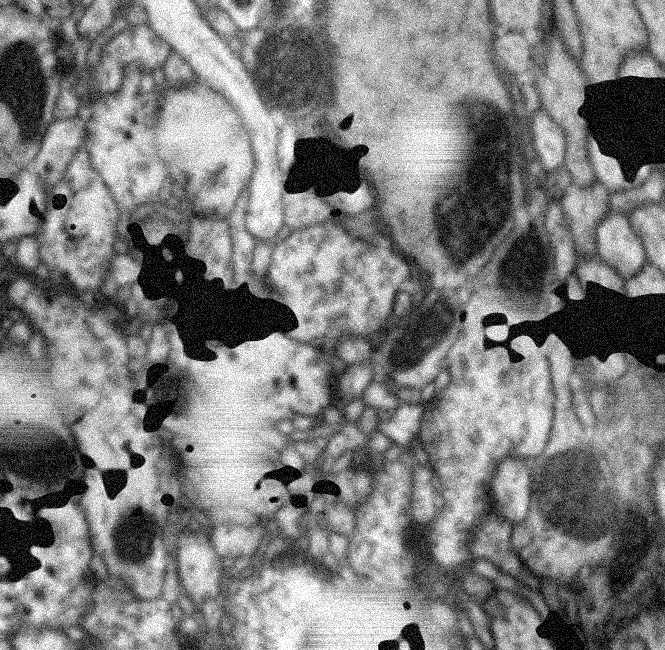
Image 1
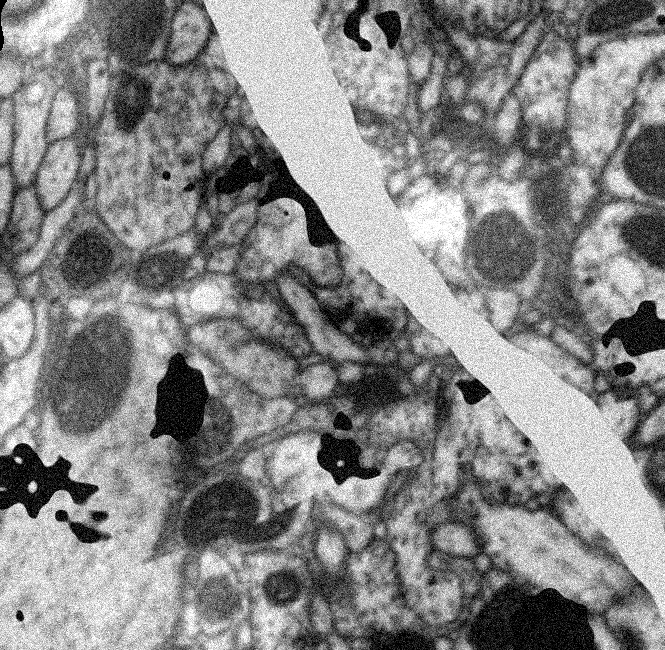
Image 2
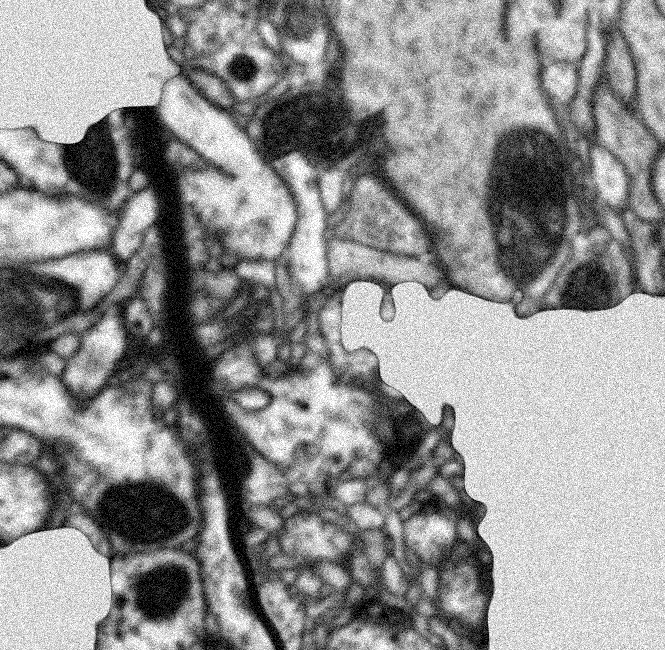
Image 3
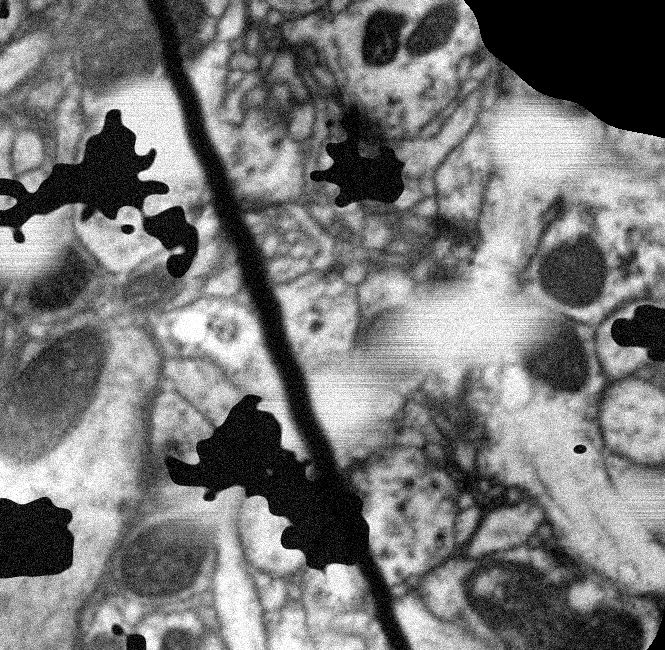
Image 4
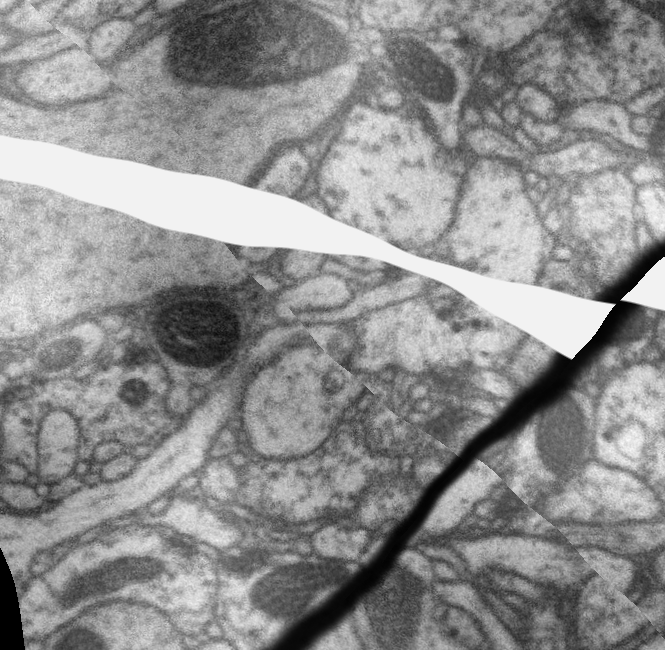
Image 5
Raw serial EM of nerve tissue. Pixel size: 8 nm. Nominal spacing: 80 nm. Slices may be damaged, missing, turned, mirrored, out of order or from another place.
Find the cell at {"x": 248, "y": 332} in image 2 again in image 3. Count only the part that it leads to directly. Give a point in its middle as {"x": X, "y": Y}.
{"x": 348, "y": 262}

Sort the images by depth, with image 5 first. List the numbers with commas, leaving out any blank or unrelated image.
5, 1, 3, 4, 2

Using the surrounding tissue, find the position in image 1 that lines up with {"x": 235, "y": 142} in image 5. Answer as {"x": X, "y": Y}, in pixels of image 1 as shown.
{"x": 382, "y": 147}

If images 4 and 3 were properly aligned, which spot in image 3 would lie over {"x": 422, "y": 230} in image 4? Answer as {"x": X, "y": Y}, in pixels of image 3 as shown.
{"x": 279, "y": 556}

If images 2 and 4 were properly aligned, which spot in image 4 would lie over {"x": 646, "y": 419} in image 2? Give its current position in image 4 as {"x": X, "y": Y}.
{"x": 469, "y": 542}

